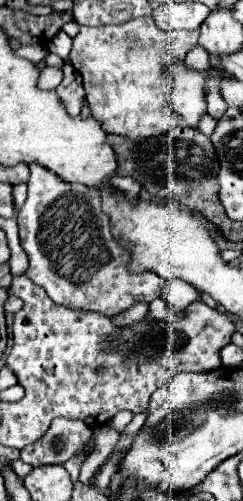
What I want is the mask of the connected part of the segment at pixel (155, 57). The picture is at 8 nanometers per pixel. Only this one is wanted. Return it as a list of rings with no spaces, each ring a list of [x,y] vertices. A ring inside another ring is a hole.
[[[152,17],[132,19],[124,25],[102,25],[102,27],[80,27],[70,51],[70,63],[82,75],[90,113],[102,123],[104,131],[140,141],[146,137],[162,137],[180,123],[180,115],[168,105],[168,93],[172,91],[172,77],[166,69],[180,63],[186,53],[196,47],[198,31],[162,31],[156,27]]]

